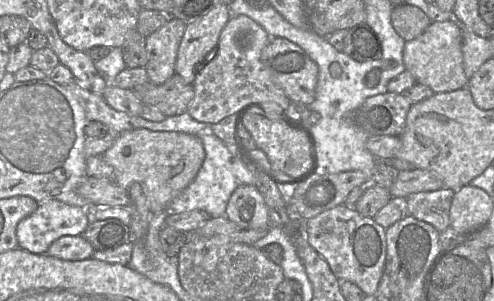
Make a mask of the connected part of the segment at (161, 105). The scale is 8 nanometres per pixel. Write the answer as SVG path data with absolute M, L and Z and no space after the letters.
M176 73L162 84L154 84L150 81L146 81L135 86L132 91L144 105L152 106L158 109L165 116L174 116L184 113L188 109L194 97L193 84L187 83Z

